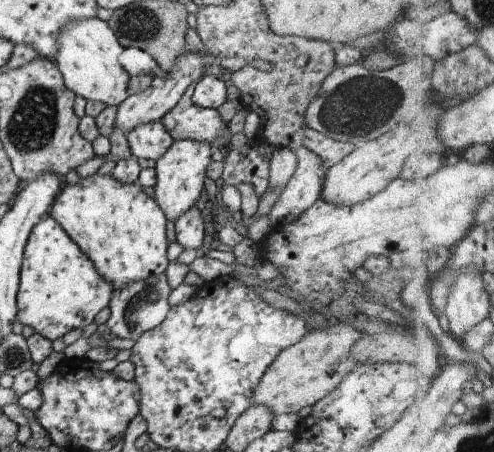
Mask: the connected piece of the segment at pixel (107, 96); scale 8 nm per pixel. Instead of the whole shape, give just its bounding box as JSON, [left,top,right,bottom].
[54,17,131,106]

